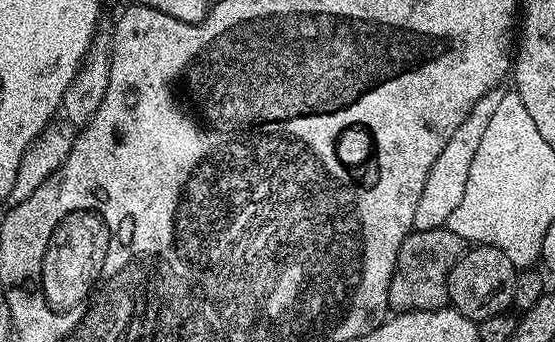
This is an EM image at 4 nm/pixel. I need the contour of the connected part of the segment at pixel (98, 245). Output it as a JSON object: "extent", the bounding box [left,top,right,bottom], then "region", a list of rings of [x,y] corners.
{"extent":[41,209,110,309],"region":[[[90,209],[73,211],[59,221],[59,226],[45,247],[41,267],[43,294],[52,309],[71,309],[74,305],[80,305],[93,292],[103,272],[110,238],[107,224]]]}

